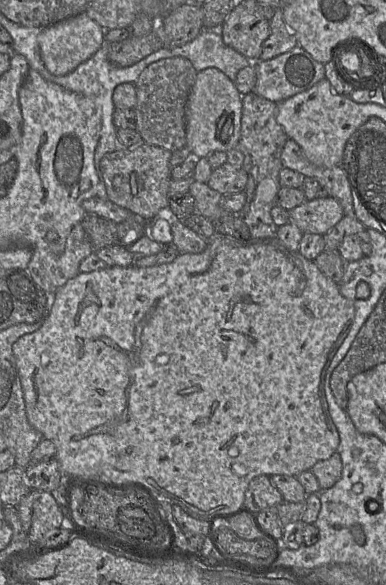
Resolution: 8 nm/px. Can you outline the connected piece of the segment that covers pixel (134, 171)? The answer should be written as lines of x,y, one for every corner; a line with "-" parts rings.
145,142
132,148
118,148
106,153
100,166
107,199
147,222
161,215
168,215
169,185
172,180
172,167
169,164
171,154
167,149

